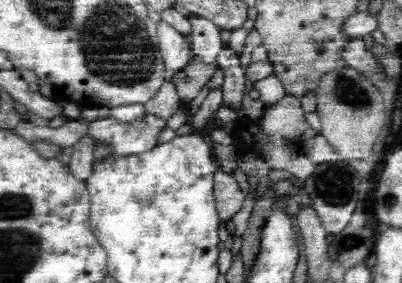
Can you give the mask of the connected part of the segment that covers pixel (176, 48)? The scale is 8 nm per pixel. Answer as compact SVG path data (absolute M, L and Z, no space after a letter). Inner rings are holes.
M160 20L155 25L158 46L166 69L170 73L179 71L187 65L192 53L188 36L179 33L171 24Z

